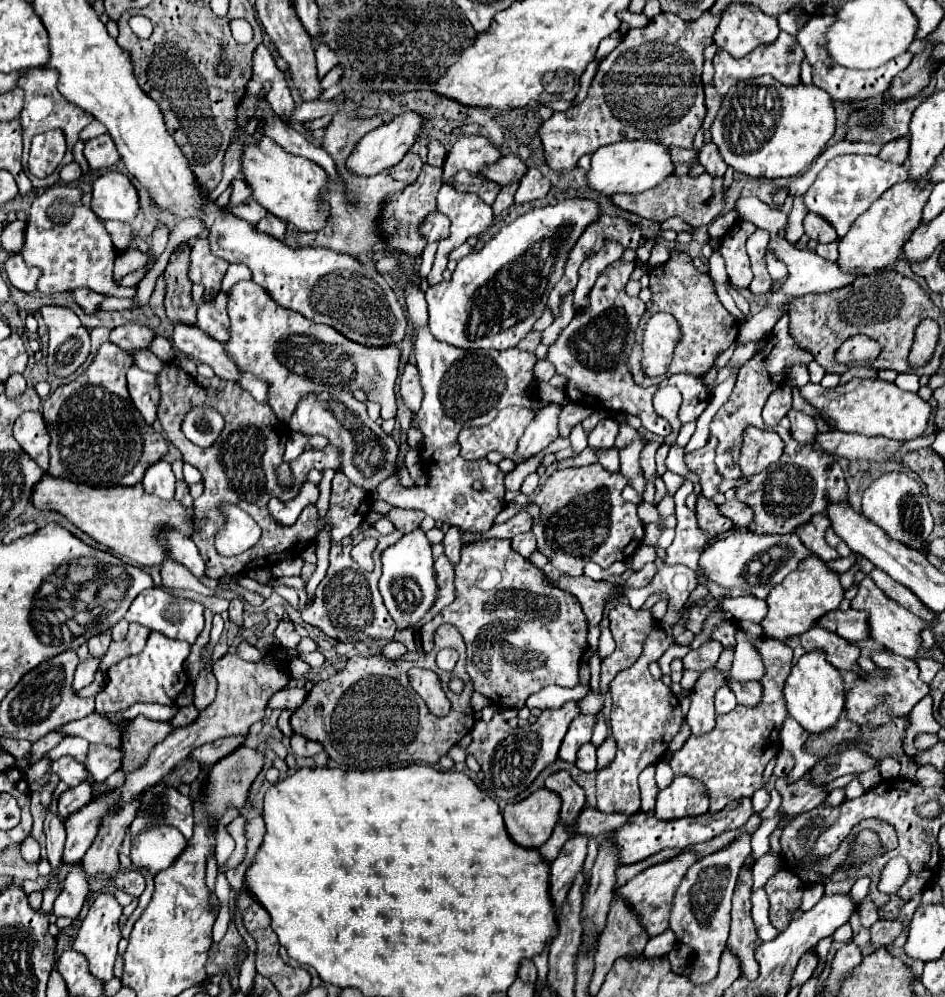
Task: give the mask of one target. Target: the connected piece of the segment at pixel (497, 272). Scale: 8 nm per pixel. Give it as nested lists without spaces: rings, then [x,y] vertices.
[[[563,199],[555,205],[537,207],[517,217],[513,223],[501,227],[481,251],[463,257],[451,281],[427,287],[429,327],[435,331],[435,339],[461,349],[509,349],[515,347],[541,319],[551,289],[563,277],[563,265],[567,265],[567,253],[571,245],[583,235],[583,229],[599,217],[599,203],[593,199]]]

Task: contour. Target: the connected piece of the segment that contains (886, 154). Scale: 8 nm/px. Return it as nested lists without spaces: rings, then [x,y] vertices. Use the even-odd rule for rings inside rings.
[[[901,137],[901,139],[889,141],[887,145],[881,147],[879,159],[891,161],[891,163],[905,163],[907,153],[909,153],[909,137]]]

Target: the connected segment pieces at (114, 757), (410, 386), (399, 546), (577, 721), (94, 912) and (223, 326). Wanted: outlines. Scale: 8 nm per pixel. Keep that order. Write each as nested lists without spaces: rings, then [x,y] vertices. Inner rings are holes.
[[[91,745],[87,755],[87,769],[93,773],[95,781],[105,781],[121,763],[121,751],[115,751],[107,745]]]
[[[413,363],[405,365],[399,387],[401,387],[401,399],[403,399],[403,403],[413,411],[413,417],[415,417],[417,411],[419,411],[421,399],[423,399],[423,391],[421,391],[421,385],[419,385],[417,367]]]
[[[417,529],[409,535],[403,535],[403,539],[397,541],[395,545],[387,547],[381,553],[381,561],[383,561],[383,575],[379,579],[379,591],[383,595],[385,607],[393,617],[393,621],[397,623],[397,629],[407,629],[407,627],[413,629],[439,597],[431,543],[427,541],[425,533]]]
[[[597,713],[595,715],[577,715],[571,721],[569,731],[561,743],[559,757],[569,761],[569,763],[575,763],[575,755],[577,755],[579,747],[591,739],[595,725],[597,725]]]
[[[103,891],[99,893],[99,897],[91,903],[91,909],[87,913],[87,917],[83,919],[79,931],[77,931],[77,937],[73,941],[73,949],[83,953],[87,959],[89,959],[89,971],[99,977],[101,981],[109,981],[113,979],[113,963],[115,963],[115,957],[117,957],[117,943],[121,939],[121,931],[119,931],[119,921],[121,917],[121,905],[117,903],[115,895],[111,891]]]
[[[221,291],[215,301],[203,303],[197,309],[197,325],[207,331],[213,339],[225,343],[229,339],[229,319],[227,319],[227,291]]]

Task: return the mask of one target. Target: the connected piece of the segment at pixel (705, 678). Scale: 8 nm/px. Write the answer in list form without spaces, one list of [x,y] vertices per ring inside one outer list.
[[[713,665],[711,669],[705,669],[699,679],[695,681],[691,689],[691,707],[687,713],[687,723],[691,727],[693,735],[703,735],[715,727],[715,709],[713,709],[713,697],[715,691],[725,685],[725,673]]]

